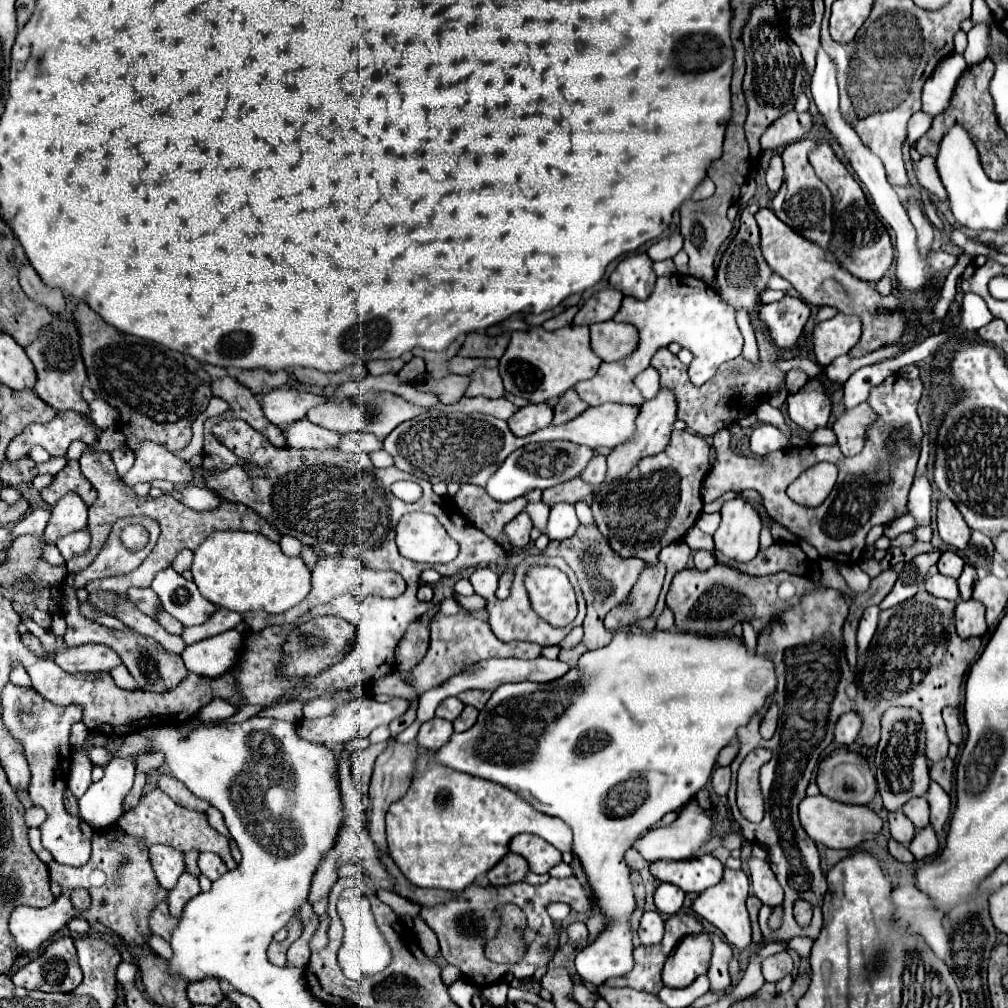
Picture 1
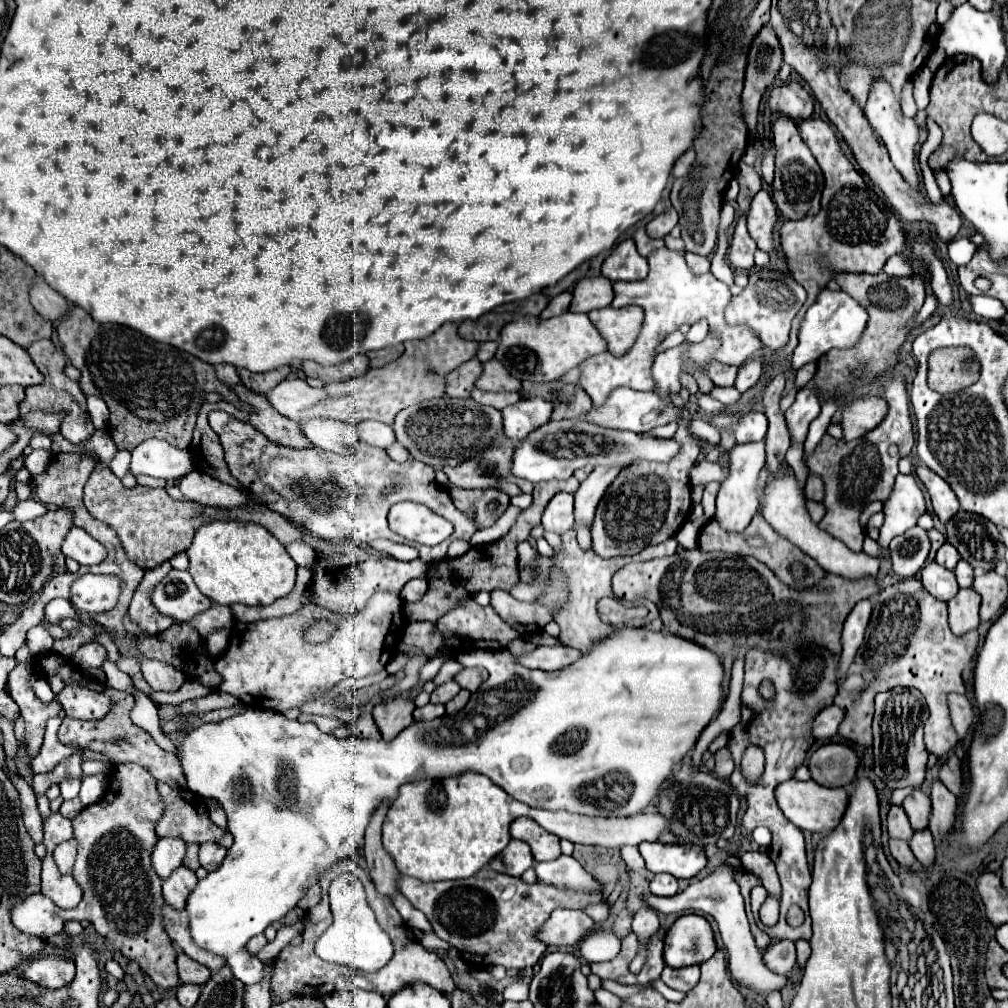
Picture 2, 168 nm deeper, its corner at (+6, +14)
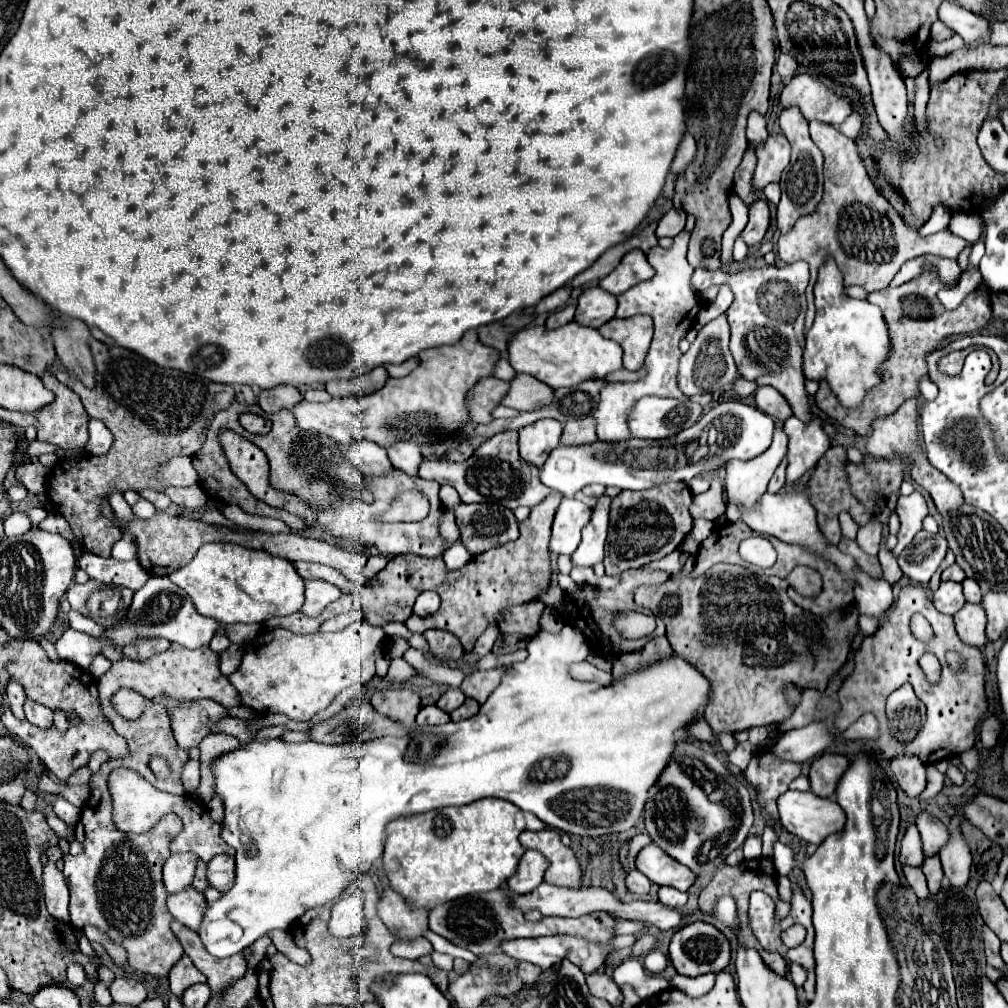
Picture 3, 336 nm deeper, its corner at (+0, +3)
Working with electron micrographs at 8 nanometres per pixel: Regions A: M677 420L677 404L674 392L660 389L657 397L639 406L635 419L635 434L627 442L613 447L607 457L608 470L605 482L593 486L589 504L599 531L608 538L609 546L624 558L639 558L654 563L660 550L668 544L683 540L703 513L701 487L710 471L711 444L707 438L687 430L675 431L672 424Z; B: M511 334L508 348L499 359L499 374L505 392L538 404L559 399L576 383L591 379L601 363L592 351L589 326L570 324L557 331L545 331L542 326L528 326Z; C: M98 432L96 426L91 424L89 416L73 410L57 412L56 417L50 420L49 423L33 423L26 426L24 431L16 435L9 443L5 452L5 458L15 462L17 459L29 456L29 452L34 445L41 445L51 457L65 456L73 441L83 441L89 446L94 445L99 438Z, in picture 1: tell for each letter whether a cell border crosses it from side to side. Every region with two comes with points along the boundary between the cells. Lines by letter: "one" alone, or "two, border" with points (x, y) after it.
A: two, border (672, 429), (668, 442), (663, 449), (655, 454), (644, 456), (622, 477), (605, 482)
B: one
C: one

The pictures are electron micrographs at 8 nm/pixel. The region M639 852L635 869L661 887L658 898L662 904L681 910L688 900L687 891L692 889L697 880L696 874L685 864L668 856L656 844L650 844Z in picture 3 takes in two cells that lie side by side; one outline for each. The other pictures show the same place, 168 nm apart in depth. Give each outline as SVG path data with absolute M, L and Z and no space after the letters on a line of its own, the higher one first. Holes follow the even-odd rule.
M650 844L639 852L635 869L645 874L650 882L660 887L671 886L680 892L687 892L694 886L696 874L685 864L680 864L678 860L668 856L656 844Z
M662 886L658 892L659 901L665 906L681 910L688 900L687 892L680 892L671 886Z

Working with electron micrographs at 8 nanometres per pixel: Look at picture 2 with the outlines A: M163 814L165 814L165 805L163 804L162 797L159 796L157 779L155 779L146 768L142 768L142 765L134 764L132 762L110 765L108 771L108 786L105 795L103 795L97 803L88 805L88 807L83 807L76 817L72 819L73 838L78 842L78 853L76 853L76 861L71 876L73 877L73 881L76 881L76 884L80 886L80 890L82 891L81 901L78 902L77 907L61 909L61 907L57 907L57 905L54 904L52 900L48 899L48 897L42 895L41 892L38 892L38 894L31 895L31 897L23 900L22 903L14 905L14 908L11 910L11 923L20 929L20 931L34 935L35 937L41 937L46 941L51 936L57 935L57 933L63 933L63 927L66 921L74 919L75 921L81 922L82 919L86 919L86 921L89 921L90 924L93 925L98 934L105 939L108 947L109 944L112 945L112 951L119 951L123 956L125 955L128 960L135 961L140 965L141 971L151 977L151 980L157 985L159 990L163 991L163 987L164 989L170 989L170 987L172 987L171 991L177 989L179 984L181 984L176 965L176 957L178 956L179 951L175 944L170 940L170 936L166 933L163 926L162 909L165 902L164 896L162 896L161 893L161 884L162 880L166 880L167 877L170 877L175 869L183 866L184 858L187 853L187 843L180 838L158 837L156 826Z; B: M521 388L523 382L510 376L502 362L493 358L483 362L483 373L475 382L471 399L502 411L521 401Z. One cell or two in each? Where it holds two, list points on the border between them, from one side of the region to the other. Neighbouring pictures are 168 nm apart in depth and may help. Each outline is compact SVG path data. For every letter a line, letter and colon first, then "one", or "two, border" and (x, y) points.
A: two, border (159, 838), (154, 845), (150, 859), (155, 873), (161, 880)
B: two, border (475, 388), (491, 391), (520, 392)

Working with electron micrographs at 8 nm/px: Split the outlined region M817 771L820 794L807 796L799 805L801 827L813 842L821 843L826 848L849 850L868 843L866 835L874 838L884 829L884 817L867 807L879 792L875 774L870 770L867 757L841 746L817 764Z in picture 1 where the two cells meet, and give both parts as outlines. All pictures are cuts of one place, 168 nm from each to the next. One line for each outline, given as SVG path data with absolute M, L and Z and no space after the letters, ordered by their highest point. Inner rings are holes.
M845 746L836 748L817 764L817 786L821 795L850 805L867 805L879 792L875 774L870 770L867 757L853 753Z
M815 795L806 797L799 805L799 819L801 827L808 833L809 838L825 845L826 848L836 850L849 850L868 843L866 835L874 838L885 827L885 819L876 814L867 805L850 805L835 801L826 795Z

